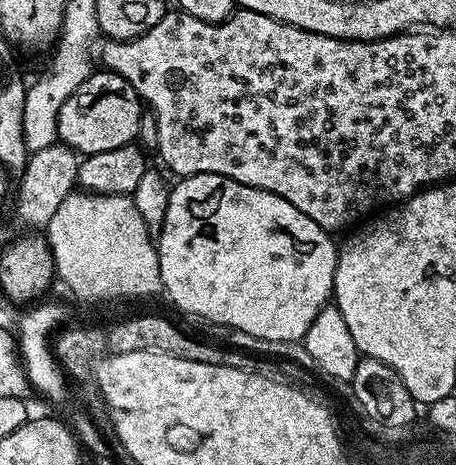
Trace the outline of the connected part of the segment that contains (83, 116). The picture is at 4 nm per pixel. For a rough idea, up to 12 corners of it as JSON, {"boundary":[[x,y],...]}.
{"boundary":[[95,71],[60,107],[58,141],[82,155],[137,138],[144,102]]}

